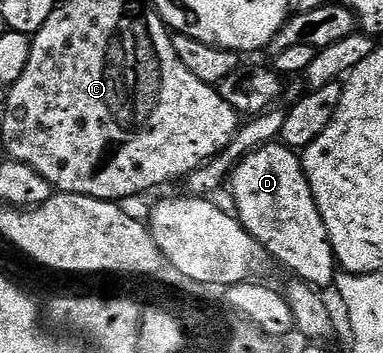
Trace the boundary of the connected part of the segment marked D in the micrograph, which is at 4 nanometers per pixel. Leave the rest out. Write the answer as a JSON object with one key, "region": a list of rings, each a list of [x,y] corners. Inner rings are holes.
{"region":[[[275,141],[264,147],[257,147],[248,153],[228,176],[228,187],[234,194],[234,207],[237,219],[259,245],[263,246],[275,264],[287,267],[297,278],[307,282],[315,289],[329,288],[335,279],[336,260],[334,250],[328,237],[328,229],[318,212],[316,201],[312,197],[312,189],[308,185],[308,177],[302,168],[301,158],[291,148]]]}

